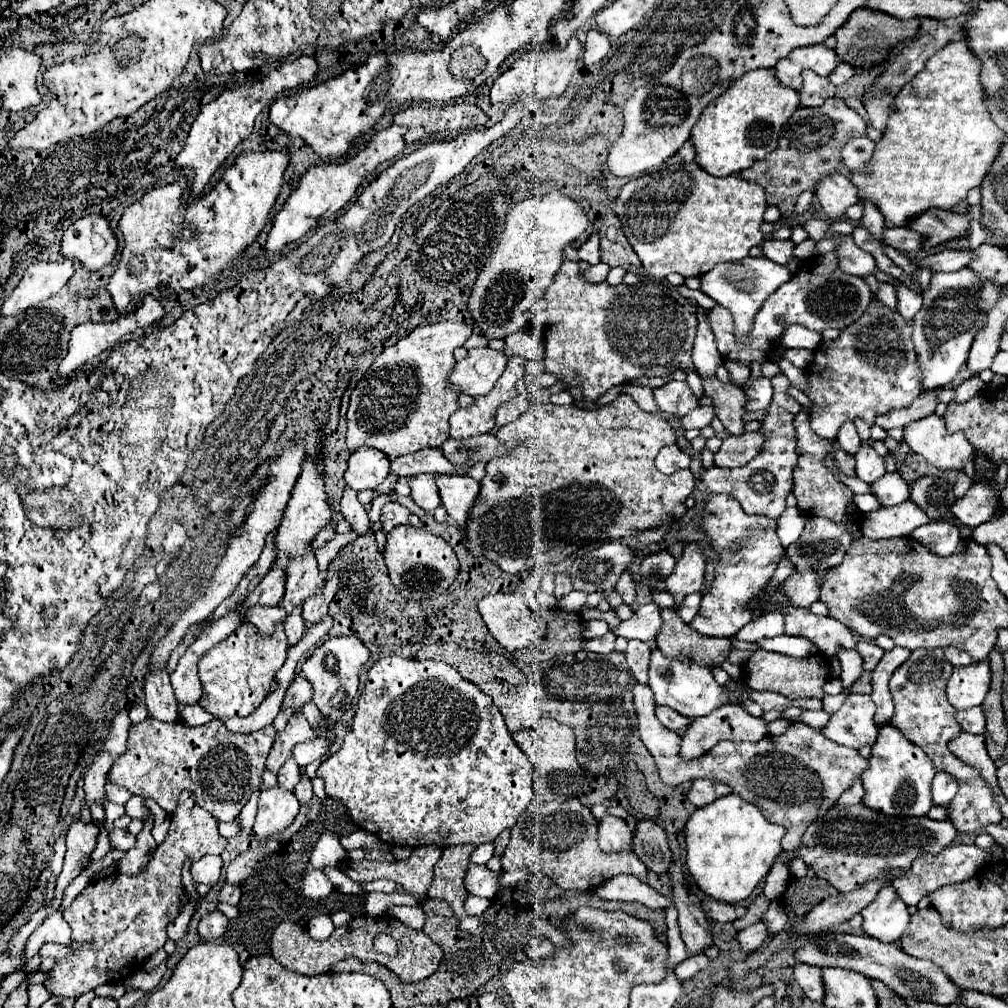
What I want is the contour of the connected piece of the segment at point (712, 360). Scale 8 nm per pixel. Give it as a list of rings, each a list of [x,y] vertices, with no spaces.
[[[698,307],[696,315],[698,315],[698,333],[696,333],[694,349],[692,349],[692,361],[694,361],[700,377],[710,379],[716,373],[716,367],[722,363],[722,359],[716,349],[712,329],[708,327],[708,311]]]

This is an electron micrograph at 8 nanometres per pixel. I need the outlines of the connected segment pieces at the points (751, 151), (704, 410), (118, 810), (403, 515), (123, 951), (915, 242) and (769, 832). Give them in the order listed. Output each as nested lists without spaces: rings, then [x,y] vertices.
[[[754,69],[740,79],[736,79],[718,99],[714,99],[700,115],[698,123],[692,129],[690,141],[696,149],[696,163],[704,167],[710,175],[716,177],[726,177],[732,173],[738,173],[746,167],[752,167],[754,161],[764,159],[776,145],[778,145],[778,135],[782,131],[782,125],[786,119],[800,107],[798,93],[790,87],[784,87],[776,81],[774,69]]]
[[[706,405],[706,407],[696,407],[696,411],[688,413],[686,417],[682,417],[682,429],[702,429],[706,425],[710,425],[710,421],[714,419],[714,407]]]
[[[106,803],[106,805],[104,805],[104,811],[106,817],[104,825],[110,834],[110,831],[113,828],[112,821],[114,821],[114,819],[118,819],[120,815],[124,815],[124,807],[122,807],[122,805],[114,805],[114,803]]]
[[[389,502],[382,507],[382,515],[380,515],[380,523],[382,523],[382,531],[390,531],[394,527],[398,527],[400,523],[406,523],[411,513],[406,509],[402,509],[400,504]]]
[[[182,791],[178,799],[178,807],[172,813],[170,829],[166,839],[156,847],[148,867],[138,875],[124,875],[116,873],[100,881],[92,881],[86,889],[72,901],[68,909],[64,909],[64,919],[72,927],[72,955],[50,971],[50,979],[44,983],[46,989],[60,997],[80,997],[86,991],[96,989],[104,983],[124,981],[126,977],[134,975],[142,969],[144,961],[158,951],[166,943],[166,925],[174,921],[180,913],[180,895],[182,895],[182,863],[186,857],[192,861],[208,855],[208,853],[222,853],[226,849],[226,839],[218,835],[218,821],[204,811],[200,805],[194,803],[192,791]]]
[[[896,227],[896,229],[884,229],[886,245],[898,249],[898,251],[918,251],[922,249],[922,235],[910,231],[908,227]]]
[[[730,793],[728,797],[720,797],[714,803],[696,809],[694,815],[690,815],[684,825],[684,837],[686,837],[686,865],[696,885],[712,899],[734,905],[744,901],[756,889],[756,885],[768,875],[776,855],[782,851],[780,841],[784,837],[784,827],[770,823],[758,807]]]

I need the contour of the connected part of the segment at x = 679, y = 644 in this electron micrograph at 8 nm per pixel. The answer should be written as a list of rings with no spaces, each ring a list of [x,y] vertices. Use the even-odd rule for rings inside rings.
[[[660,609],[660,615],[664,619],[664,627],[660,629],[660,635],[656,635],[658,649],[668,655],[676,657],[680,653],[692,657],[698,663],[704,663],[708,667],[720,665],[728,659],[730,639],[712,639],[704,635],[696,635],[676,613],[676,609]]]

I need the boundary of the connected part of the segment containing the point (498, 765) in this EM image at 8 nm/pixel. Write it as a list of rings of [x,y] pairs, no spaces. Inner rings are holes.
[[[394,655],[394,657],[378,659],[370,667],[364,691],[358,699],[358,709],[356,709],[352,727],[344,737],[342,747],[326,761],[322,761],[322,765],[318,767],[318,777],[326,785],[324,789],[326,795],[340,801],[346,807],[350,819],[358,827],[362,827],[368,833],[374,833],[378,839],[382,839],[388,845],[402,845],[402,847],[422,847],[422,845],[450,847],[450,845],[462,845],[462,843],[472,843],[472,845],[492,843],[504,829],[514,827],[518,815],[524,813],[532,801],[532,763],[512,739],[498,707],[494,707],[492,699],[486,693],[482,693],[476,685],[462,679],[462,675],[456,669],[452,669],[444,661],[434,661],[434,659],[416,661],[416,659],[404,659]]]

